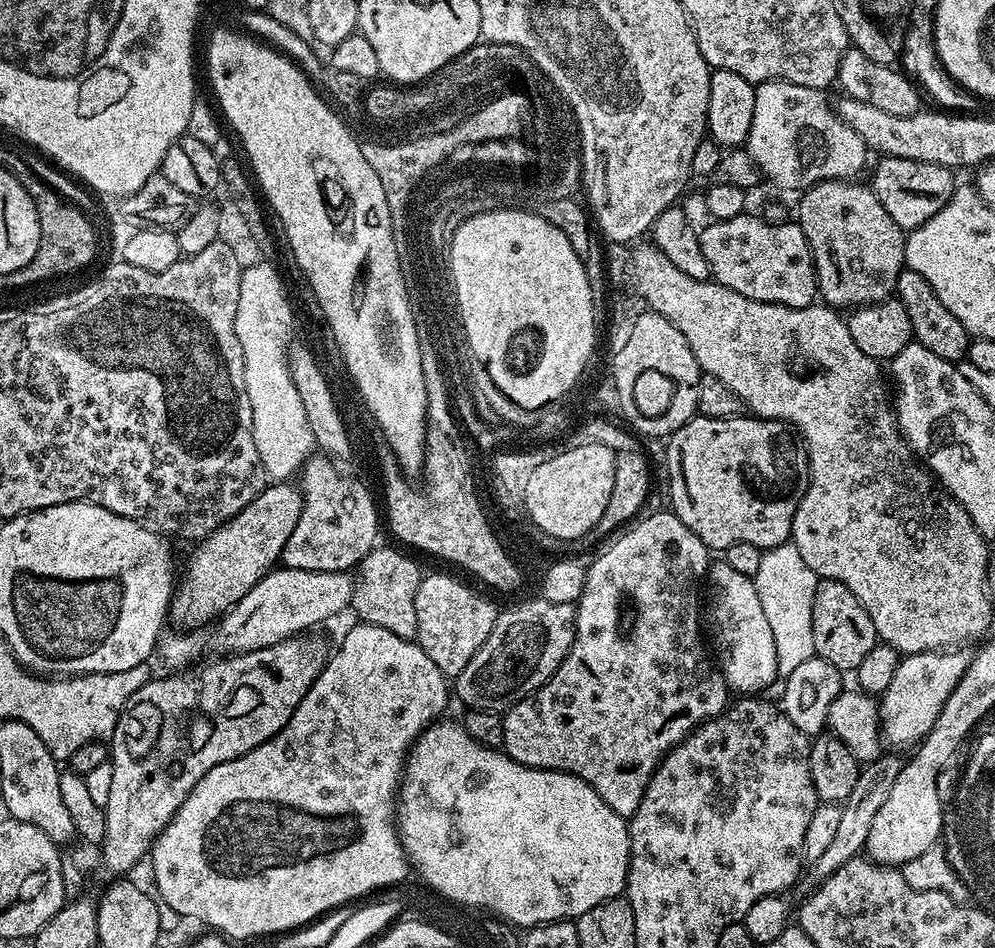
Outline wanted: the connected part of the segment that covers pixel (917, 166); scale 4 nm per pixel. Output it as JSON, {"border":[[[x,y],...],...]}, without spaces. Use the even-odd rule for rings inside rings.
{"border":[[[880,156],[877,161],[876,173],[870,181],[872,193],[882,206],[886,206],[886,214],[890,214],[890,218],[894,218],[894,222],[905,230],[922,226],[934,218],[934,214],[952,200],[958,187],[958,180],[952,177],[955,176],[953,169],[946,166],[903,160],[897,156]]]}

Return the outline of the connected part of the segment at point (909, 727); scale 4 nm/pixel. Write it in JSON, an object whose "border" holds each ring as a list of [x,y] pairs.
{"border":[[[964,650],[919,652],[904,656],[894,670],[889,688],[878,700],[883,743],[893,744],[896,748],[904,748],[907,744],[919,745],[934,726],[946,698],[950,698],[954,686],[958,686],[969,659],[969,653],[964,653]]]}

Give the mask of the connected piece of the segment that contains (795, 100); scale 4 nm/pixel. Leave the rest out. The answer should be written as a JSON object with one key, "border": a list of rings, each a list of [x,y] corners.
{"border":[[[767,80],[756,85],[754,118],[750,122],[746,149],[765,181],[773,180],[780,188],[807,190],[823,180],[846,180],[863,170],[864,163],[870,157],[870,149],[846,122],[842,122],[835,107],[830,100],[828,104],[824,96],[827,95],[821,89],[798,86],[785,80]]]}

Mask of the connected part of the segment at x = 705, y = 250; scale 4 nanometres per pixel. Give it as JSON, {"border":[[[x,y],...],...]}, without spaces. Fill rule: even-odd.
{"border":[[[745,214],[729,220],[712,220],[699,229],[702,254],[715,283],[725,284],[730,290],[751,300],[767,304],[781,304],[787,308],[807,308],[817,299],[816,270],[812,267],[812,251],[799,223],[771,224],[759,215]]]}

